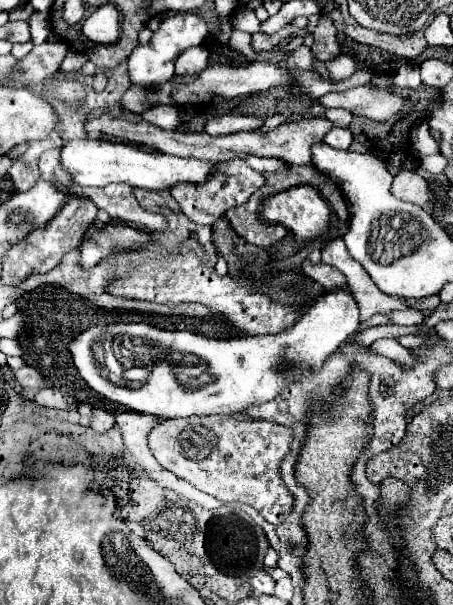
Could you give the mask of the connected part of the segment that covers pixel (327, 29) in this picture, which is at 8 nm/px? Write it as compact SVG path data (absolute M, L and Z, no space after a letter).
M321 16L313 36L315 36L315 42L313 42L311 50L317 60L327 62L327 60L333 60L341 54L341 46L337 42L337 30L335 30L333 22L327 20L325 16Z

